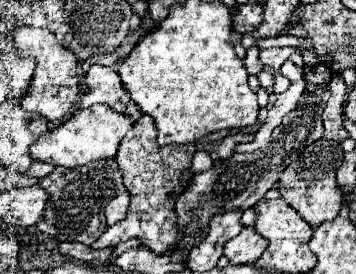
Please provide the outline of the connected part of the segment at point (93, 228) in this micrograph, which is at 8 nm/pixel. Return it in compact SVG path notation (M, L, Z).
M97 160L81 168L55 168L49 176L39 180L39 186L49 194L49 200L37 228L59 242L81 242L87 246L91 246L107 228L105 206L109 200L125 190L115 160Z

